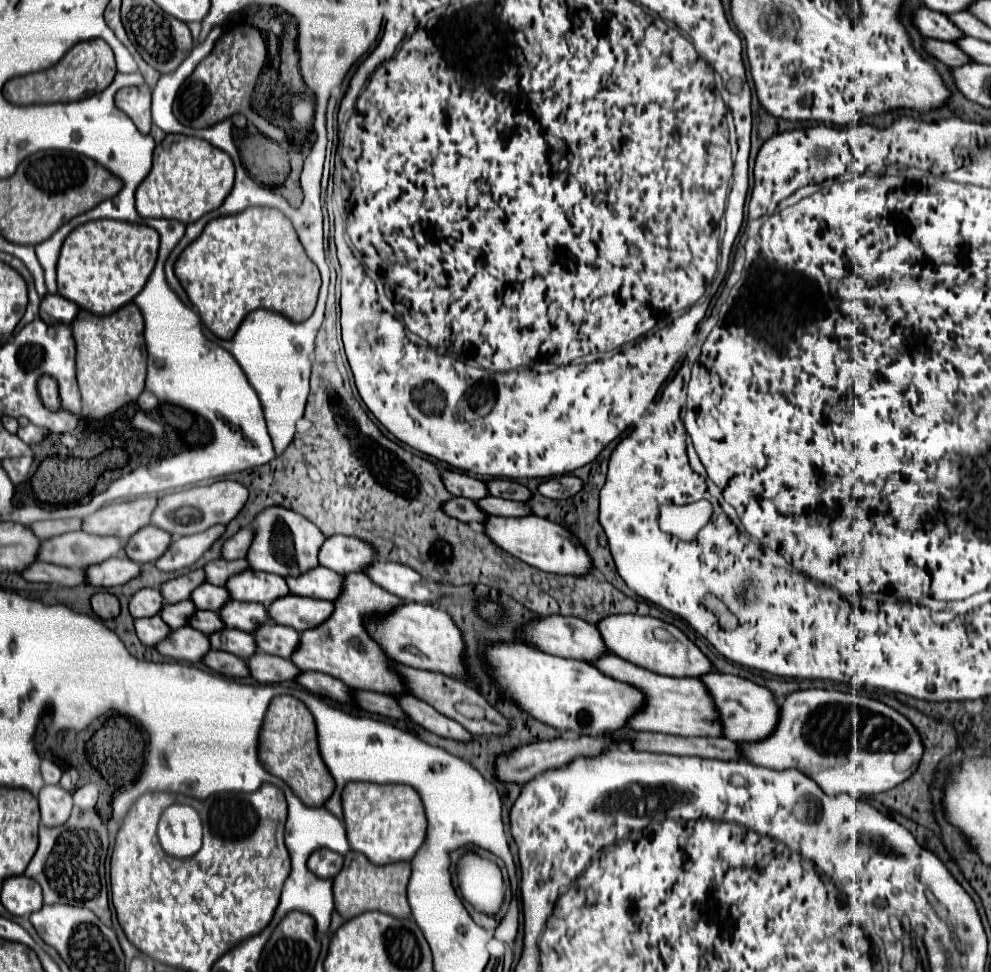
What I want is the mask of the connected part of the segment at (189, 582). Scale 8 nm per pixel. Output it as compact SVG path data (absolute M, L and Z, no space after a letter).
M196 569L196 571L190 571L186 575L180 575L180 577L162 585L164 601L166 603L180 603L180 601L188 599L192 595L192 589L200 587L204 581L206 581L204 569Z

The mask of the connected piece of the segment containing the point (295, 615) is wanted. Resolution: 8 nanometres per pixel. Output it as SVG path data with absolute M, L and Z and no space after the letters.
M288 595L280 601L274 601L268 609L270 619L274 619L280 625L288 625L296 631L306 631L322 625L332 615L334 603L324 599L308 599L308 597L296 597Z

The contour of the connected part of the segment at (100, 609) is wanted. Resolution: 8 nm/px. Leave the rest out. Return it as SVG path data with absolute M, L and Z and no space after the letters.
M96 593L92 597L92 609L100 619L114 619L120 615L120 603L112 593Z

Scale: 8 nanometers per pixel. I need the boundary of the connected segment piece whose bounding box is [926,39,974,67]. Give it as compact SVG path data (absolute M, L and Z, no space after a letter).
M926 39L926 49L928 49L928 53L938 57L948 67L960 67L960 65L966 65L966 63L974 63L960 47L956 47L956 43Z

